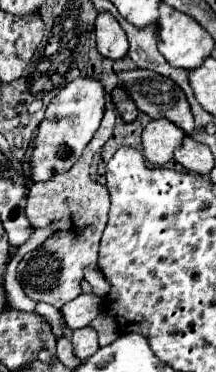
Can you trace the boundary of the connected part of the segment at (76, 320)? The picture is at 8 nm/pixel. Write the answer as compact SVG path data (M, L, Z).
M81 294L61 308L61 314L65 316L65 322L71 330L89 326L89 322L101 312L103 312L103 300L97 294Z

